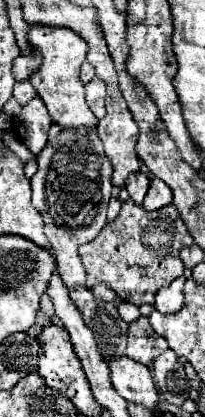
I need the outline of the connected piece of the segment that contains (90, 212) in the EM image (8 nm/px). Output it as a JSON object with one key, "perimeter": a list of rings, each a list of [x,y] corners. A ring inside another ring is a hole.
{"perimeter":[[[61,130],[59,138],[49,142],[37,156],[39,170],[31,178],[31,188],[33,188],[33,206],[39,210],[45,222],[45,234],[51,242],[51,248],[55,250],[57,256],[57,272],[65,286],[69,290],[75,290],[79,286],[85,286],[87,272],[85,266],[79,258],[77,248],[81,244],[91,242],[107,224],[105,214],[107,214],[107,204],[111,198],[111,162],[107,160],[103,152],[103,142],[99,140],[95,130]]]}

